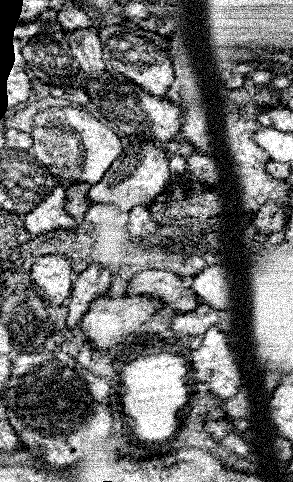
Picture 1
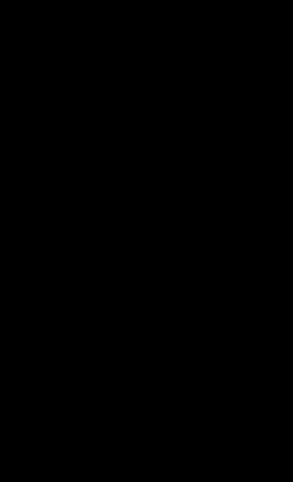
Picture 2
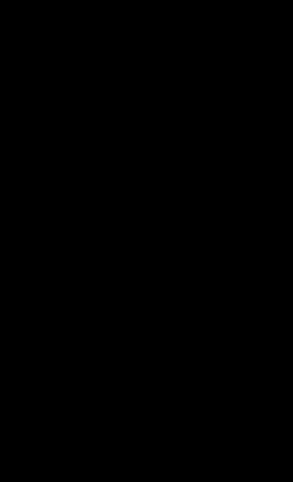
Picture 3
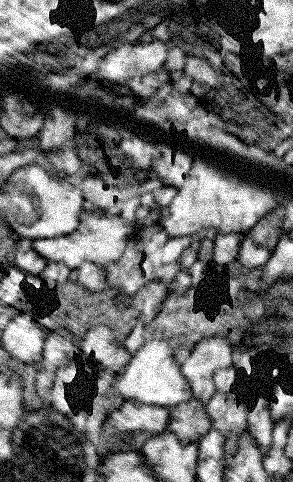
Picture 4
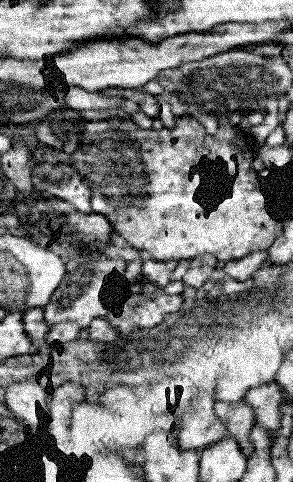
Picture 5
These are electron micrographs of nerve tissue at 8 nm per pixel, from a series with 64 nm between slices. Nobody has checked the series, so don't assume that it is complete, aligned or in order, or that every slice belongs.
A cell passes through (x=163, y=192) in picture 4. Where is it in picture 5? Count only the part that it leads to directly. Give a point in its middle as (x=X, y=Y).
(x=159, y=272)

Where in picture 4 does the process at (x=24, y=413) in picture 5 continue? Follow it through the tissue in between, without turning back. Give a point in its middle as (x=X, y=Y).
(x=23, y=338)

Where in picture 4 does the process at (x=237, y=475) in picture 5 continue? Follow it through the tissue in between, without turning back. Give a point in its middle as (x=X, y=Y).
(x=210, y=463)

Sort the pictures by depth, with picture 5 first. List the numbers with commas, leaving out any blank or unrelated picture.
5, 1, 4

